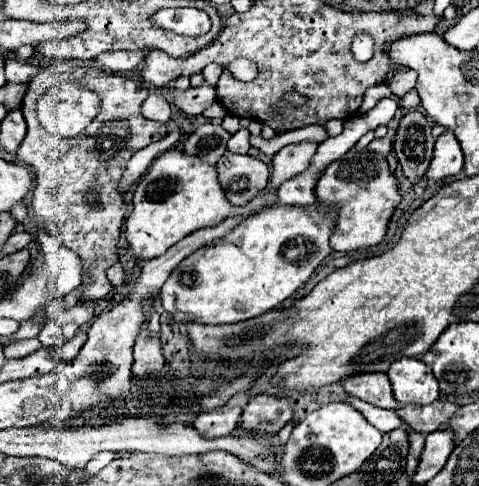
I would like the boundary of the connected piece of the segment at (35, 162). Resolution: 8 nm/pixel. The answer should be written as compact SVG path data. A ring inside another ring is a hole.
M68 61L40 67L38 75L28 83L28 91L26 91L24 101L22 101L22 113L24 113L24 119L28 123L28 135L22 141L20 149L16 151L16 157L22 163L26 163L28 167L34 167L34 173L36 173L36 189L34 189L34 199L32 199L32 209L34 209L36 221L42 225L42 229L48 235L56 237L58 241L62 241L68 249L76 251L78 255L114 255L116 253L116 245L118 245L118 237L120 237L120 225L122 225L122 219L126 215L126 205L124 205L120 193L116 191L116 185L122 177L122 171L126 169L126 161L136 151L144 149L146 145L150 145L154 141L160 141L162 137L166 137L166 125L164 123L148 121L140 113L140 107L146 101L146 97L148 97L148 89L142 87L142 83L138 79L128 79L128 77L122 77L116 73L106 73L106 71L96 69L96 67L76 67L76 65L70 65ZM62 81L86 83L102 99L102 111L94 119L94 123L90 123L90 127L86 127L86 131L82 131L82 135L70 137L70 139L62 139L62 137L54 137L54 135L46 133L46 129L40 125L40 121L36 117L36 99L48 87L52 87L54 83L62 83Z

